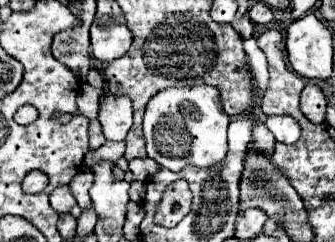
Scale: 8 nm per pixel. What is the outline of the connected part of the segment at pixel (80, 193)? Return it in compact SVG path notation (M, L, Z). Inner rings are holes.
M84 166L82 170L78 170L78 174L74 176L74 180L70 182L70 190L72 190L78 206L84 208L84 210L92 206L92 200L90 200L90 196L88 196L88 190L90 190L92 182L94 182L94 174L92 174L90 168L86 168L86 166Z

